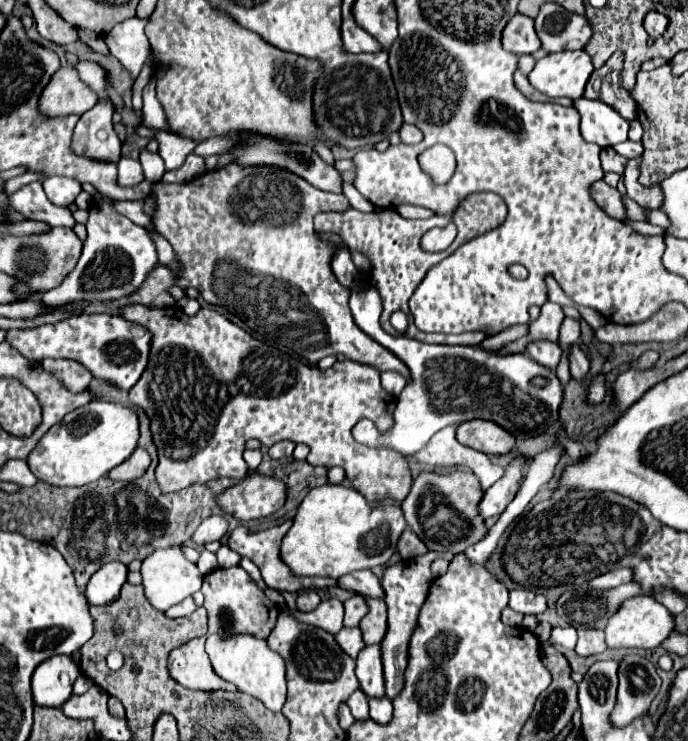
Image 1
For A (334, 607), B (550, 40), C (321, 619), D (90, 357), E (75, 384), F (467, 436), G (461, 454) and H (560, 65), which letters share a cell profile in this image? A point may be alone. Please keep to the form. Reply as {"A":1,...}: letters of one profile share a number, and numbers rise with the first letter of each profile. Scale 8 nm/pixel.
{"A":1,"B":2,"C":1,"D":3,"E":4,"F":5,"G":6,"H":7}

